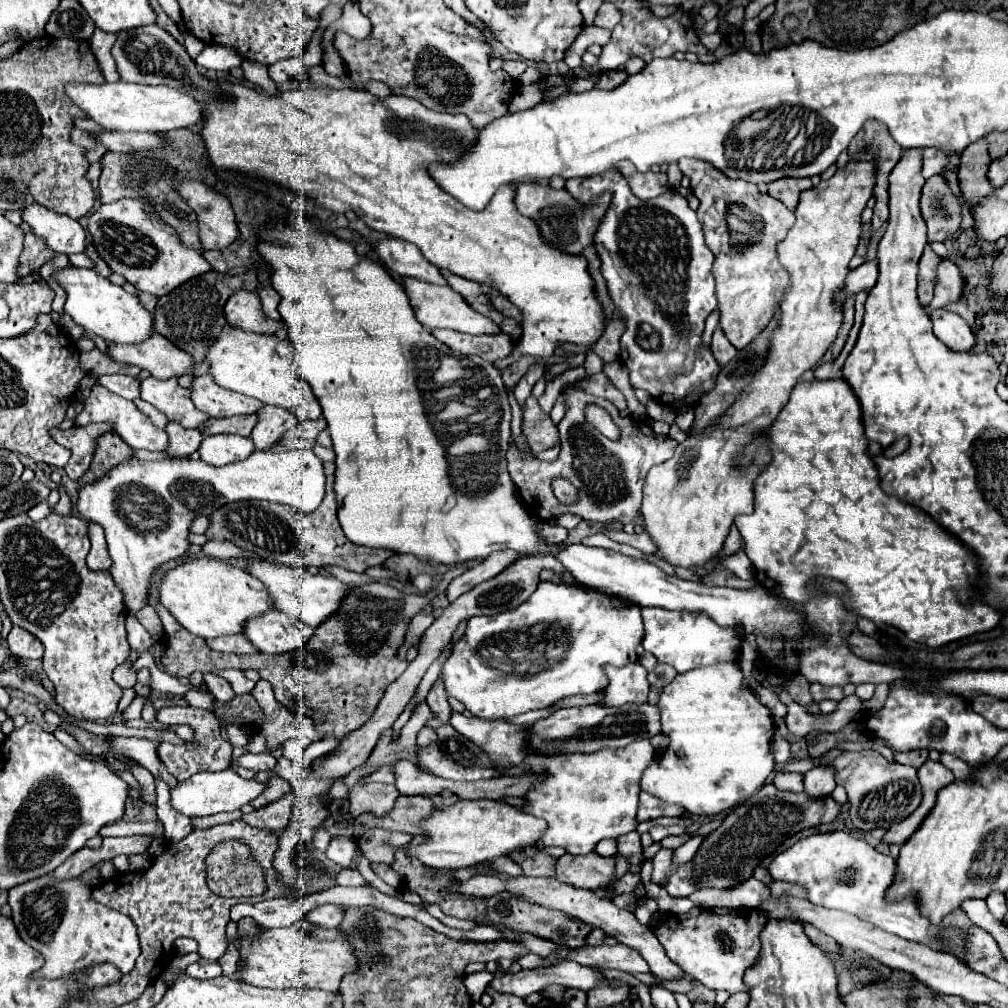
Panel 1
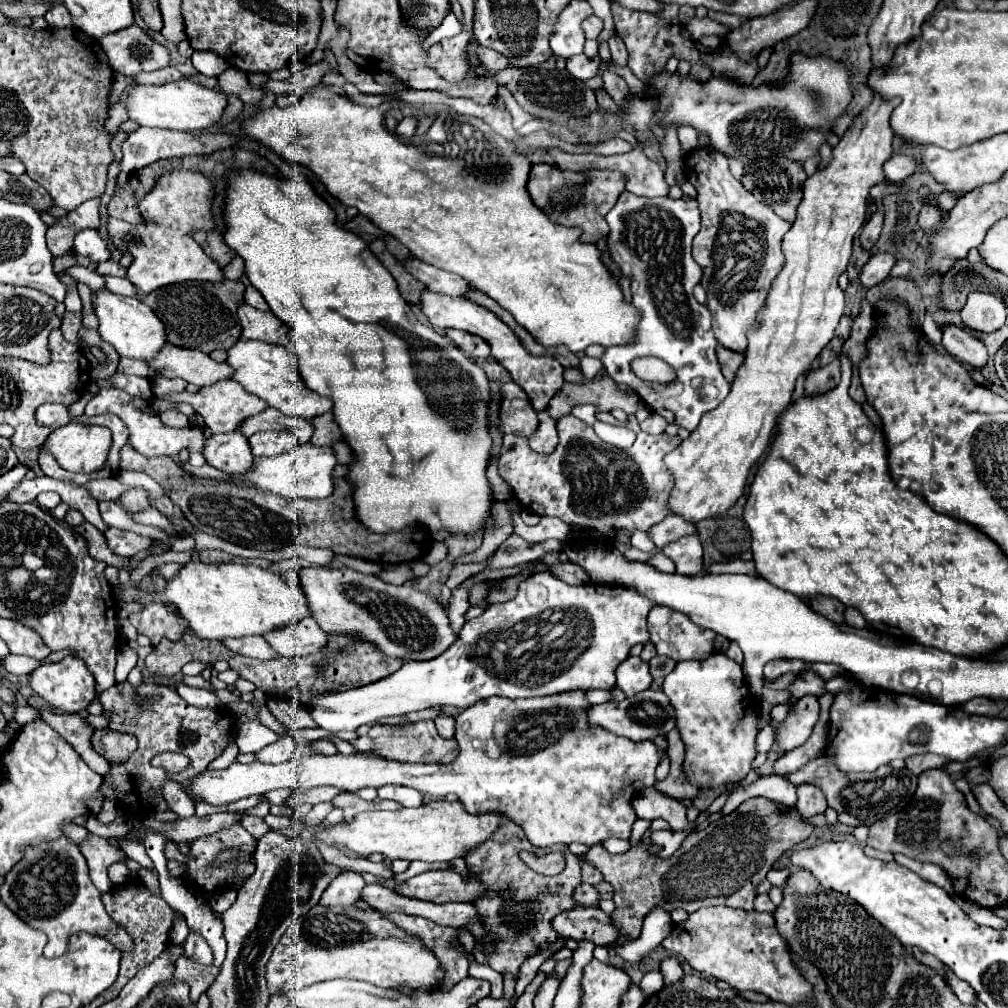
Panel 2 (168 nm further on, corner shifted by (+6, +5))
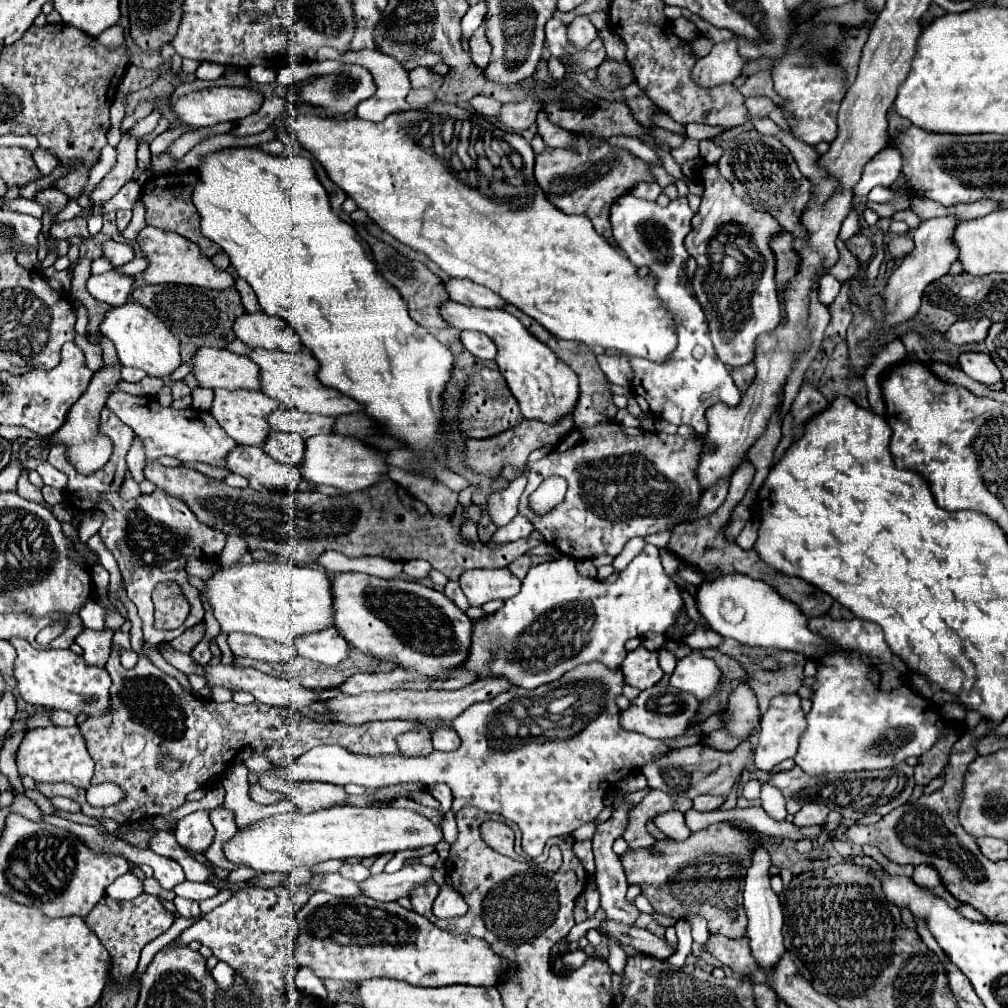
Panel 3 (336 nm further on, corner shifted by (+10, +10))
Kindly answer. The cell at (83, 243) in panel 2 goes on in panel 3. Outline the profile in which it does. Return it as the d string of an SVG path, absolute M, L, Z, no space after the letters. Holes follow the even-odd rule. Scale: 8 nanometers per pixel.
M104 241L100 245L102 257L106 257L112 265L124 265L134 257L134 249L128 243L116 243L116 241Z

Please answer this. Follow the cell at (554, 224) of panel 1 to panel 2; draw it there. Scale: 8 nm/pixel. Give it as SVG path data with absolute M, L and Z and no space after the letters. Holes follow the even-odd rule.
M540 162L530 170L528 192L534 204L556 224L572 226L582 230L582 242L598 242L608 234L606 214L618 200L618 194L626 190L626 178L620 172L608 170L586 170L586 172L568 172L560 170L556 164Z

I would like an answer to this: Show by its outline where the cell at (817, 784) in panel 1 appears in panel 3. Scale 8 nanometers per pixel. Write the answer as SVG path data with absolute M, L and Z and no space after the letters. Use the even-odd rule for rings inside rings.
M808 803L794 815L794 825L810 827L810 825L824 825L828 809L820 803Z

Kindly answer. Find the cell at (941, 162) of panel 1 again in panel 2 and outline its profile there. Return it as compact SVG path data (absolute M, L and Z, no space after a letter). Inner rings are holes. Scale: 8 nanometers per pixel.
M892 154L886 162L884 162L884 178L888 182L904 182L908 176L914 174L916 166L920 162L914 156L906 156L906 154Z

